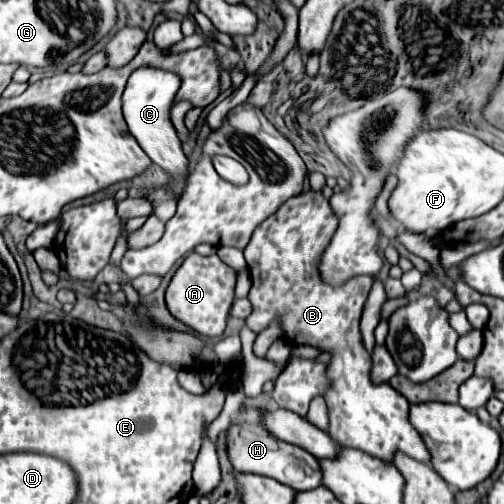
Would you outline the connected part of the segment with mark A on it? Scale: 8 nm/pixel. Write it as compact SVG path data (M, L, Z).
M190 253L166 289L166 305L176 319L194 331L206 337L220 337L224 333L226 317L234 301L234 287L236 271L222 263L218 255L202 257L198 253Z

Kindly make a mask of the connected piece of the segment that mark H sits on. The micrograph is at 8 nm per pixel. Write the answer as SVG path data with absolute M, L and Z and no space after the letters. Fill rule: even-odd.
M232 425L228 429L228 455L238 473L266 475L296 491L310 491L322 485L322 469L318 459L306 449L274 437L262 425Z

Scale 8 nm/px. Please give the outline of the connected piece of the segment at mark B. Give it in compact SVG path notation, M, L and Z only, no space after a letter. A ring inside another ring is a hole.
M308 191L300 193L298 197L292 197L292 201L286 201L274 217L268 217L252 235L250 243L244 249L244 257L250 269L252 277L252 289L250 289L250 303L254 307L252 315L246 319L246 325L260 333L274 317L280 317L284 339L292 345L314 345L322 347L324 351L332 353L332 359L328 363L328 377L332 379L332 387L326 391L324 399L328 405L330 415L330 437L334 437L342 447L360 449L372 457L378 457L380 461L386 461L394 465L396 453L404 453L416 461L430 463L430 451L424 445L420 433L410 423L410 403L406 397L402 397L396 389L390 385L376 385L370 379L372 359L366 353L362 339L360 339L360 317L366 303L366 297L370 293L370 287L374 283L372 277L356 277L354 281L348 281L342 285L342 289L330 289L328 285L322 285L322 279L318 279L318 261L322 255L322 249L326 249L330 237L334 235L334 229L338 227L338 221L328 205L328 199L320 191Z

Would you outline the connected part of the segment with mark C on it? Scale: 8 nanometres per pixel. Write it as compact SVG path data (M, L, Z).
M141 67L130 75L128 85L124 89L124 97L122 97L124 119L128 123L130 133L138 139L140 147L146 151L146 155L156 165L160 165L162 169L172 173L174 179L170 181L170 185L178 193L184 189L184 179L180 179L180 177L188 169L188 159L182 151L182 141L170 121L170 111L176 101L176 93L178 93L180 85L182 85L182 79L174 71L166 71L158 67Z

